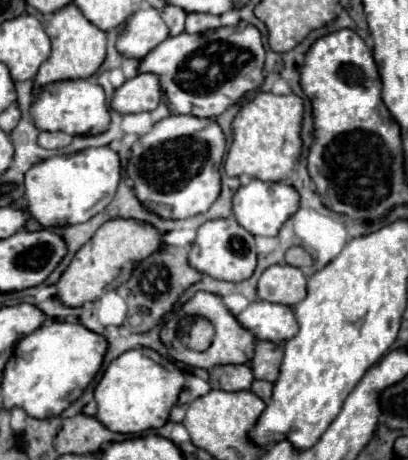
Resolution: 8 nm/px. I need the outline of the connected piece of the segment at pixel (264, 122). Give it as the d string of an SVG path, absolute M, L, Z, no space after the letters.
M257 92L257 96L251 102L247 102L233 120L235 140L225 160L225 172L229 176L249 174L253 178L267 182L287 180L293 174L295 164L303 150L301 140L303 110L305 102L295 94L275 96L271 92Z

